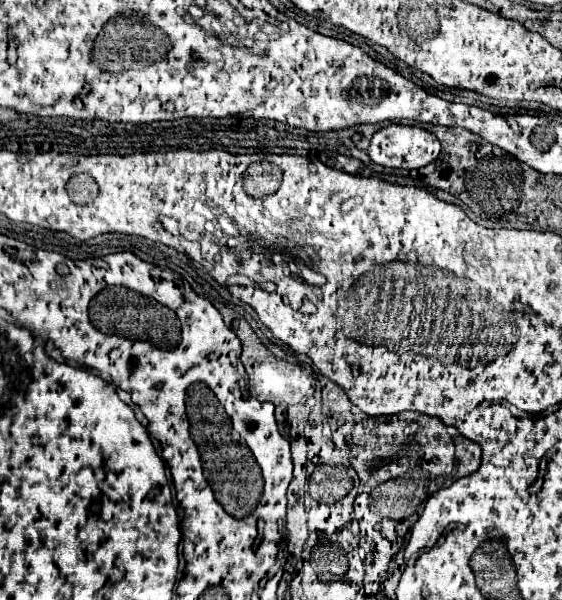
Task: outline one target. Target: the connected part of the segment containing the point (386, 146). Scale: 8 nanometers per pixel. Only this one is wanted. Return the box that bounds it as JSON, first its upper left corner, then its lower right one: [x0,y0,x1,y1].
[369,125,439,169]

